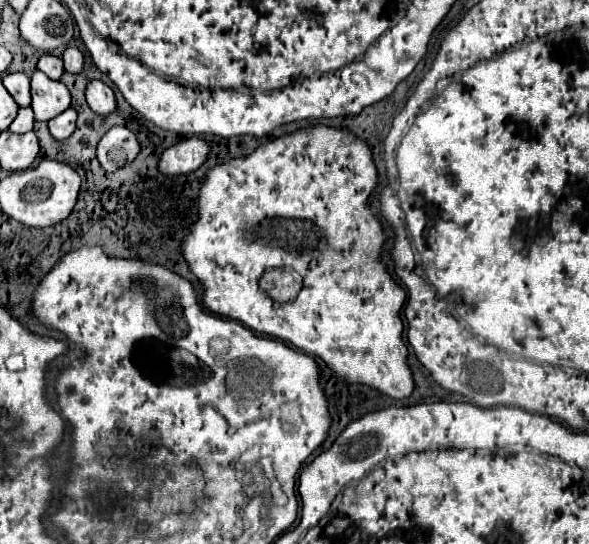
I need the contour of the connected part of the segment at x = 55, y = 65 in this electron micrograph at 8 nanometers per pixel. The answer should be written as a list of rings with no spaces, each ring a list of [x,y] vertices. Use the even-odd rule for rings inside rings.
[[[43,55],[43,57],[39,59],[37,67],[39,67],[39,71],[43,71],[43,73],[45,73],[49,79],[53,79],[53,81],[61,79],[61,75],[65,73],[65,69],[63,69],[63,59],[61,59],[61,57],[55,57],[55,55]]]

